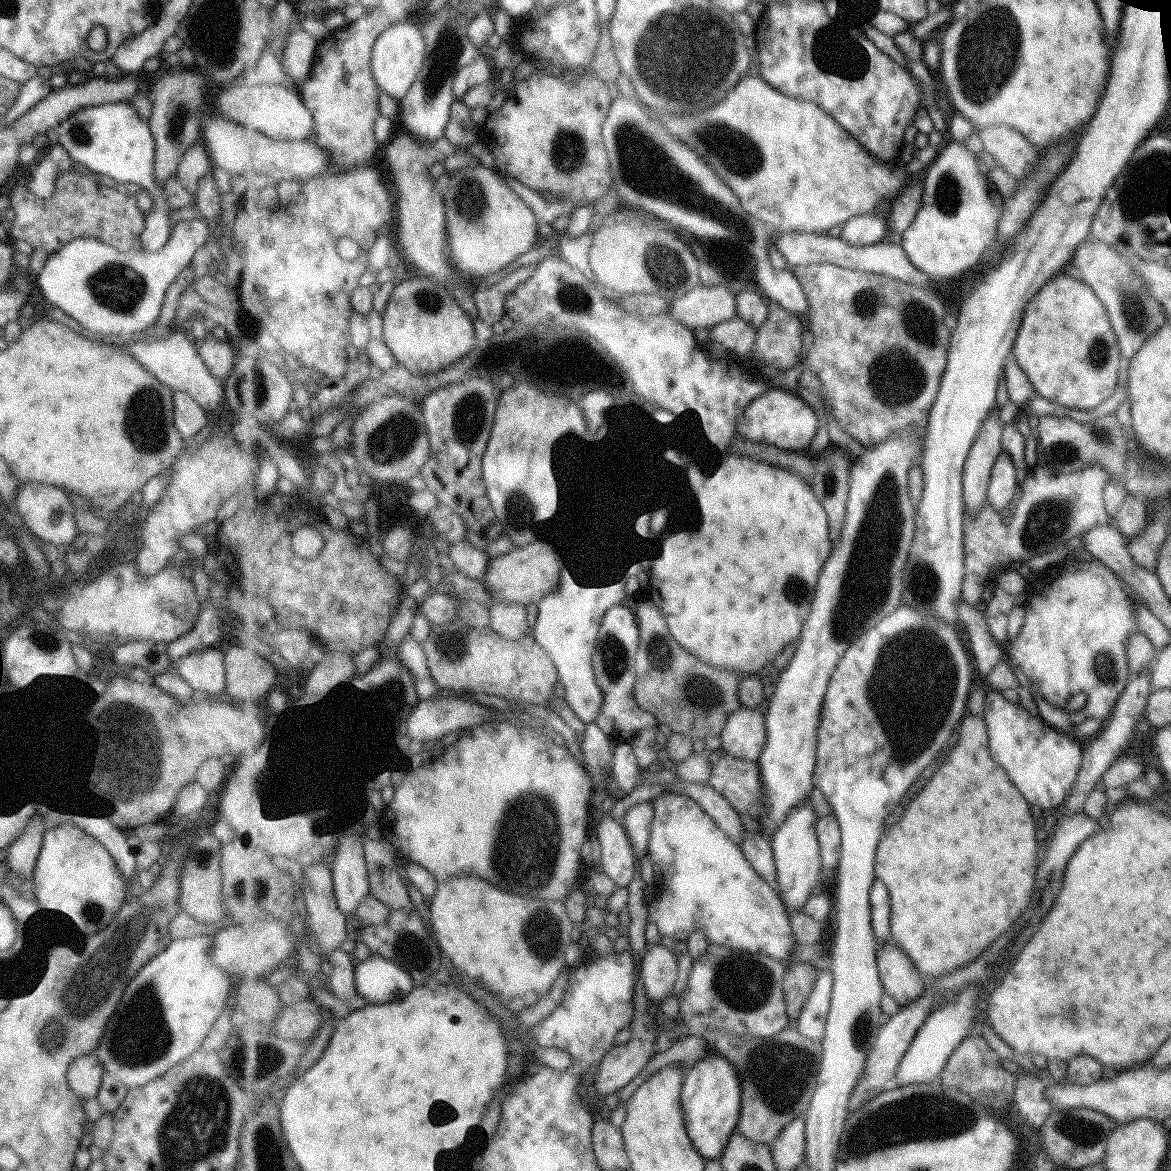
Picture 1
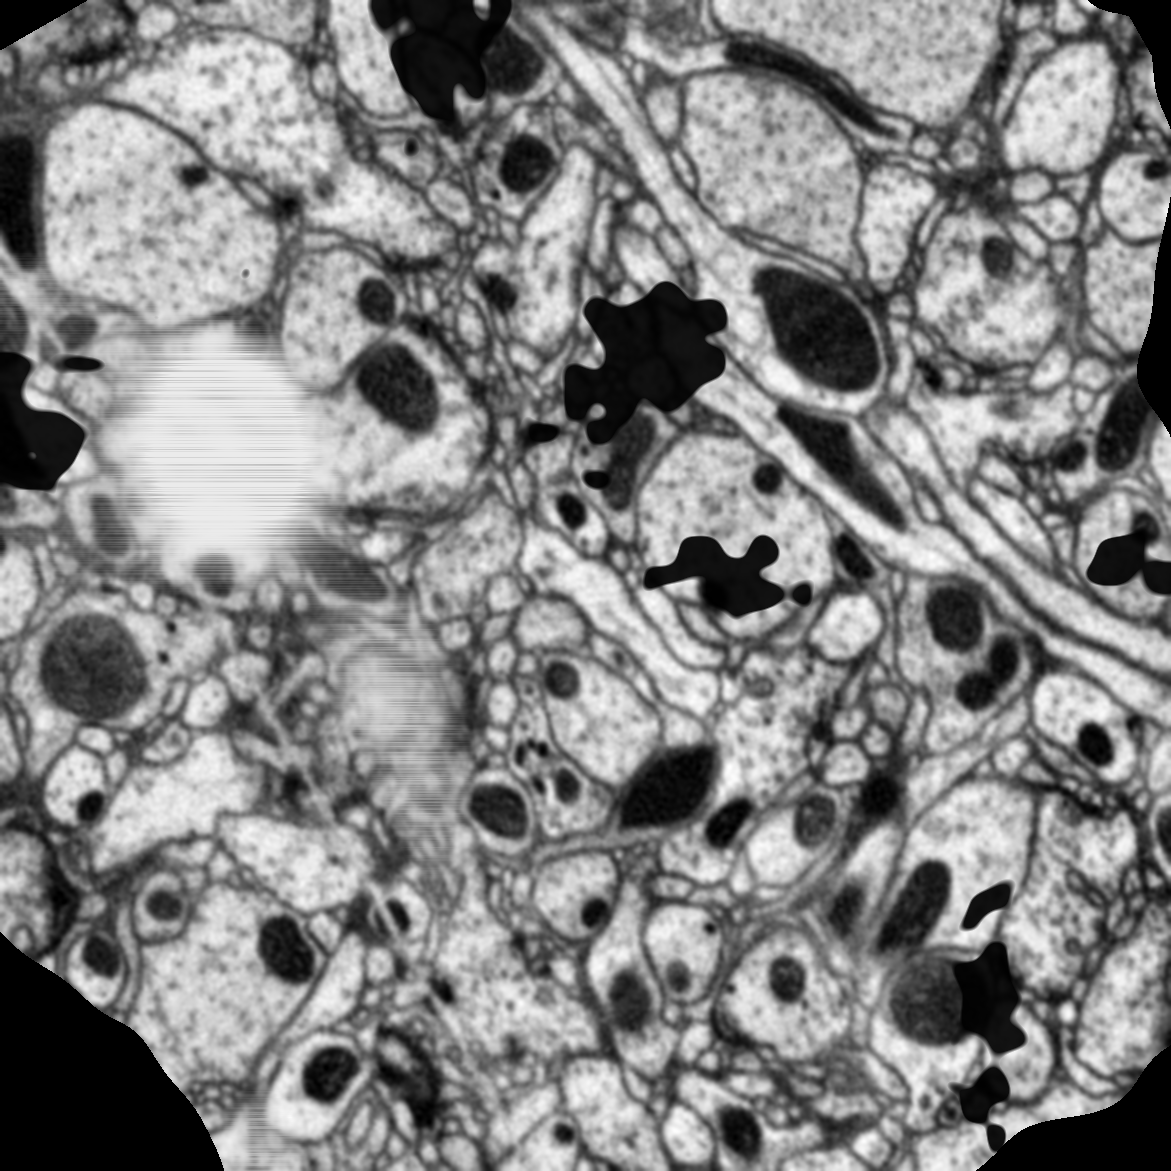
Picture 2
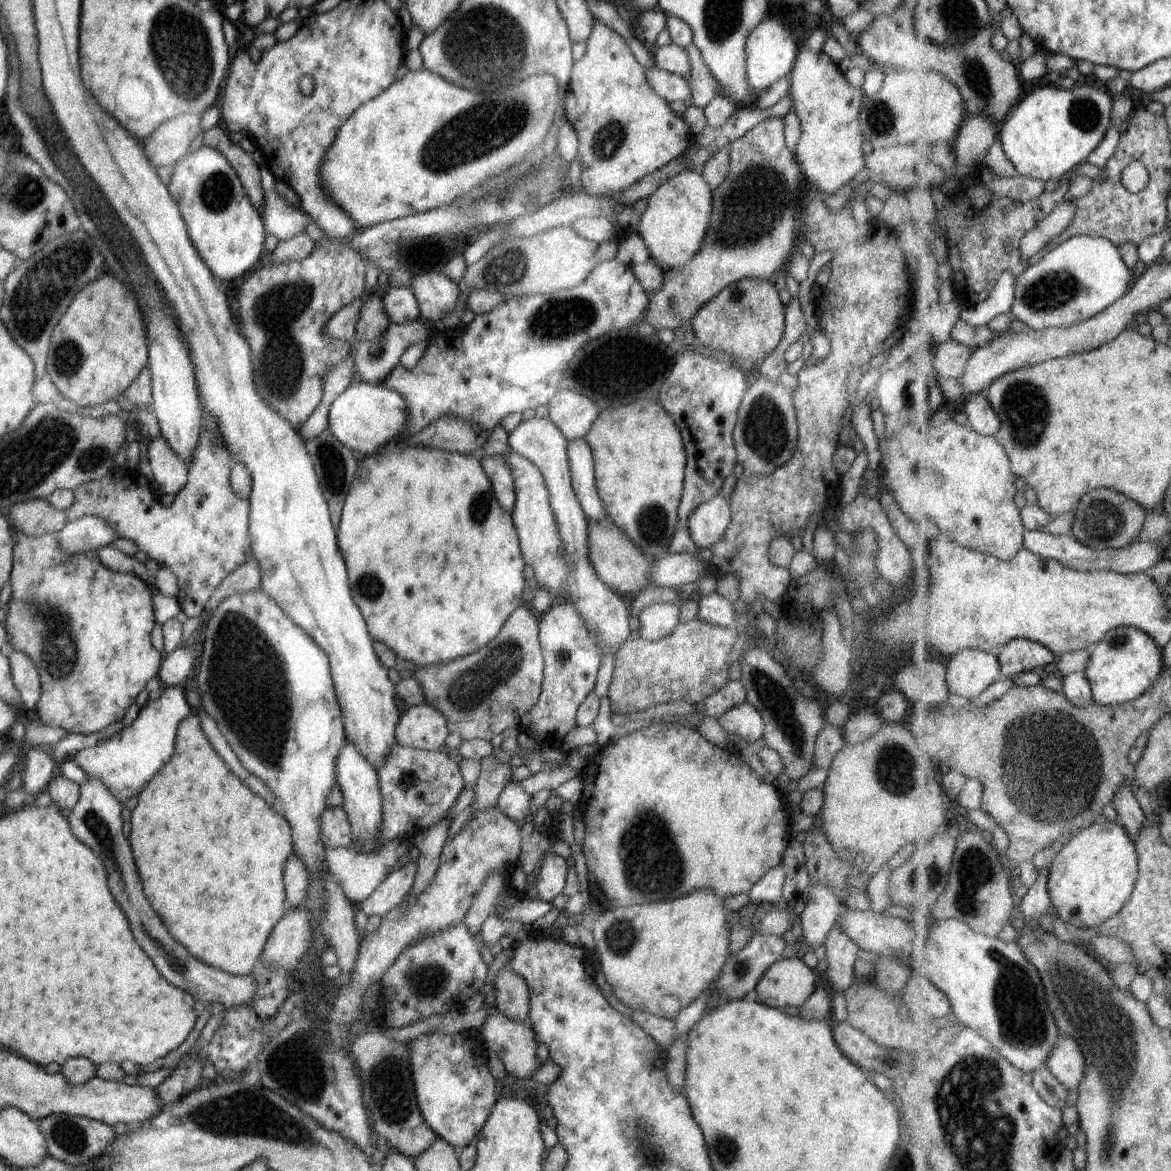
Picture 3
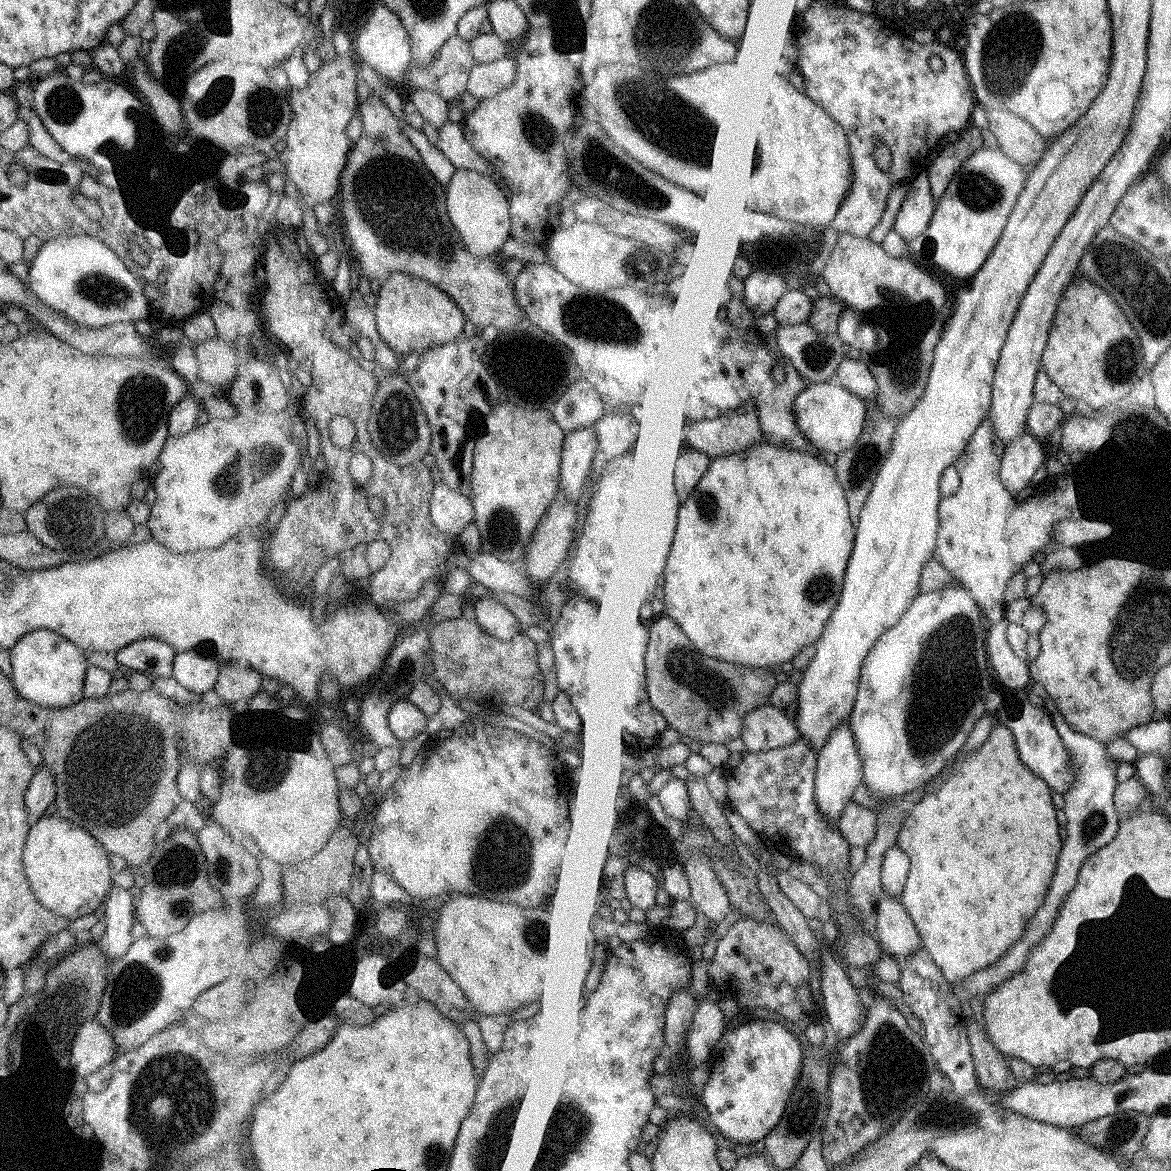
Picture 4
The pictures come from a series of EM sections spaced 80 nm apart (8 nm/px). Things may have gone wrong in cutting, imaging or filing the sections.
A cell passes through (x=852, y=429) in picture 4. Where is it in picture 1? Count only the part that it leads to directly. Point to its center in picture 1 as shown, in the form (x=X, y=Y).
(x=780, y=417)

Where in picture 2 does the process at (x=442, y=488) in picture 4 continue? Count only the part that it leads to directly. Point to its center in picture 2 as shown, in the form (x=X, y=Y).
(x=504, y=701)

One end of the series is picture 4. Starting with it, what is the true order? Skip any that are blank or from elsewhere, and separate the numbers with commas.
4, 3, 2, 1

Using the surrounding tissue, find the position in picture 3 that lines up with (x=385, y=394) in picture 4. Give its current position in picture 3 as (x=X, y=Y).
(x=774, y=396)

